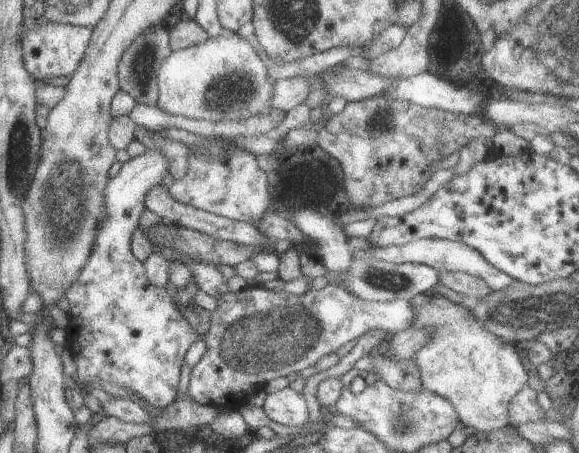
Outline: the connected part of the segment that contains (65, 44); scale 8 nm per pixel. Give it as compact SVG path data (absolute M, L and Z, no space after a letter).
M46 23L35 29L25 29L22 27L21 47L27 49L21 53L23 69L27 71L29 77L33 79L51 79L51 77L70 77L75 71L81 57L85 55L85 47L91 37L91 28L83 26L65 25L63 23Z

